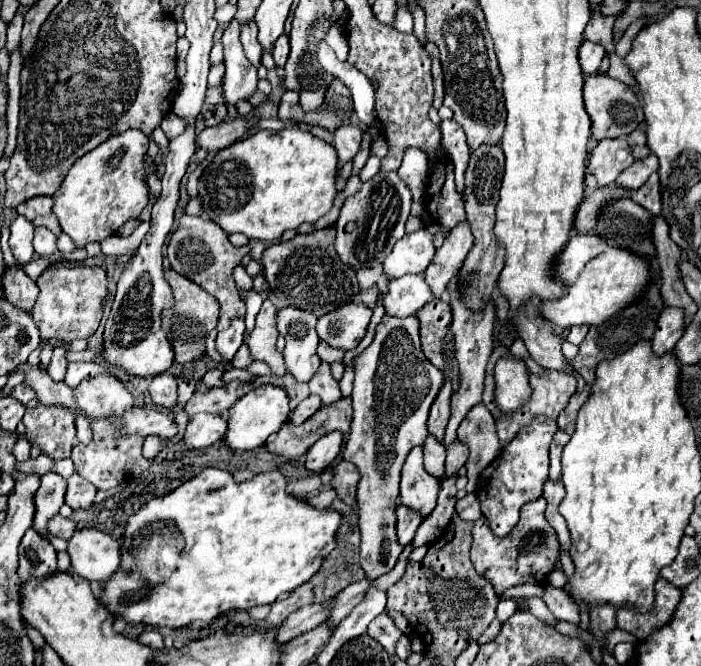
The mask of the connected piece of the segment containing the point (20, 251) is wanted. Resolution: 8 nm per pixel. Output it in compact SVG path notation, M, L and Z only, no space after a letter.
M17 216L13 222L11 222L11 238L9 238L9 248L13 252L13 256L25 264L29 260L33 260L33 244L31 244L31 236L33 236L33 224L23 218L23 216Z

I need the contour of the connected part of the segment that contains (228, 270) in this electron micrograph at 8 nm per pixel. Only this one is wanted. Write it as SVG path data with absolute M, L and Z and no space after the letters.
M183 214L179 220L179 226L175 228L175 232L169 238L167 244L167 256L171 260L171 268L183 276L187 276L189 280L193 280L195 284L203 286L209 294L213 294L219 304L219 322L217 322L217 330L227 328L227 324L231 322L231 318L243 318L245 316L245 302L239 298L239 292L235 288L235 280L233 280L233 268L241 262L241 258L245 254L249 254L249 246L243 248L235 248L227 234L213 222L207 220L205 216L189 216Z

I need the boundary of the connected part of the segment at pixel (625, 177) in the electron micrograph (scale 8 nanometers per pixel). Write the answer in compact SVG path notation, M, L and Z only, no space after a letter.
M649 154L647 158L637 160L631 168L627 168L623 174L619 174L617 180L615 180L615 186L627 188L627 190L637 190L637 188L641 188L641 186L647 182L647 178L649 178L657 168L659 168L657 156L655 156L655 154Z

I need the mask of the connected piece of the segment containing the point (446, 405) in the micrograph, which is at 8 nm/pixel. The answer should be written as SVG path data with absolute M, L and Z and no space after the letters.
M445 380L439 396L435 398L435 404L431 406L431 414L427 420L427 428L429 428L431 436L435 436L441 444L443 444L449 416L451 416L451 384L449 384L449 380Z

